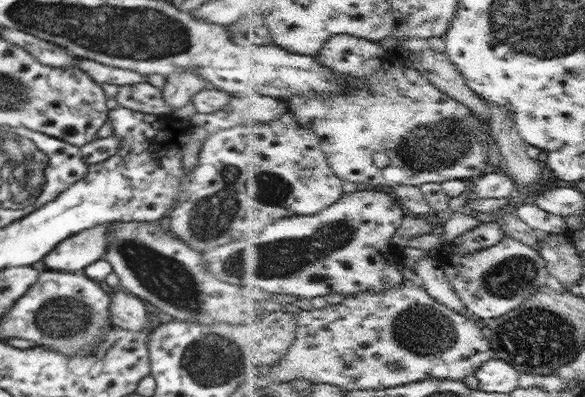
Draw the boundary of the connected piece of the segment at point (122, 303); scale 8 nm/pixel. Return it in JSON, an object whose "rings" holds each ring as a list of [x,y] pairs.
{"rings":[[[110,289],[109,295],[112,297],[110,314],[114,327],[131,330],[131,332],[143,332],[143,330],[150,332],[153,329],[148,324],[145,302],[132,293],[114,292]]]}

